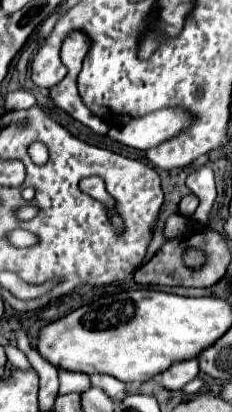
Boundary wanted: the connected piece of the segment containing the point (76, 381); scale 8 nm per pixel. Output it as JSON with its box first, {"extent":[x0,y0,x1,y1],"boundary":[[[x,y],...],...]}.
{"extent":[57,368,91,394],"boundary":[[[57,368],[59,372],[59,394],[69,394],[69,392],[85,392],[85,388],[91,388],[89,376],[81,372],[69,372],[63,368]]]}

